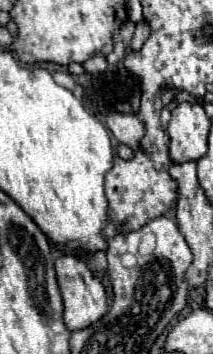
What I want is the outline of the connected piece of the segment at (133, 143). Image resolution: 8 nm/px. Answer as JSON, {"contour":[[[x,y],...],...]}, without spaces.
{"contour":[[[111,113],[107,117],[107,127],[115,135],[119,143],[129,145],[133,151],[139,149],[139,141],[143,137],[143,123],[135,115],[123,115],[123,113]]]}

